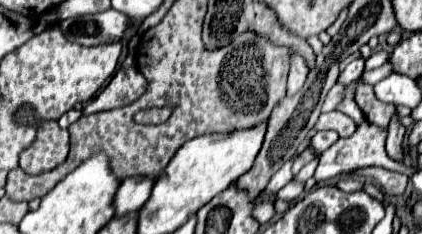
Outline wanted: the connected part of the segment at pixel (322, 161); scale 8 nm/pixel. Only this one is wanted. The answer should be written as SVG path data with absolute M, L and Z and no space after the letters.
M363 122L357 126L355 134L349 136L349 138L339 138L331 148L327 148L323 154L319 154L319 164L317 164L317 170L315 170L315 180L321 184L321 182L327 182L343 172L351 172L359 166L383 166L383 168L389 168L389 170L397 170L397 172L403 172L403 164L395 162L393 158L387 156L385 152L385 136L387 136L387 130L381 130L377 128L375 124L369 124L369 122Z

